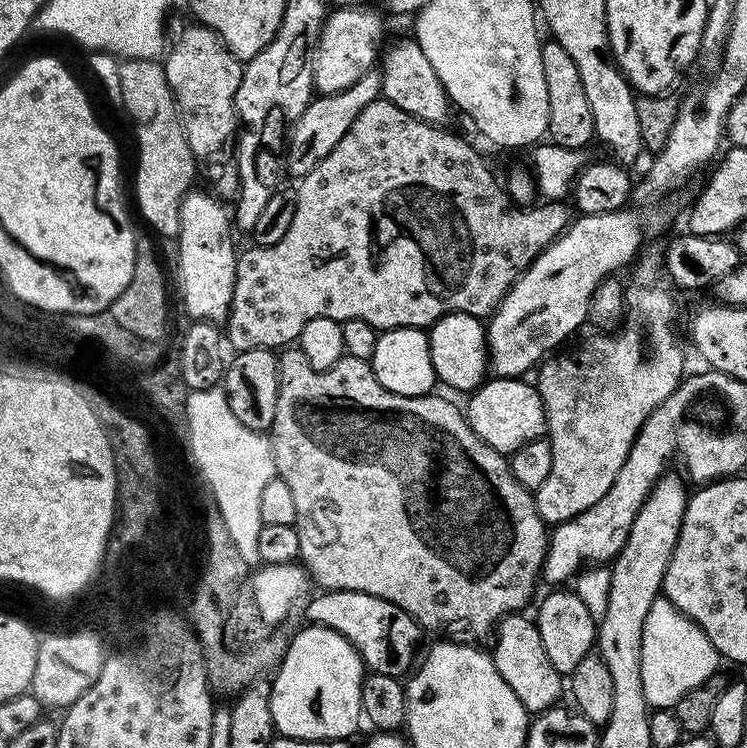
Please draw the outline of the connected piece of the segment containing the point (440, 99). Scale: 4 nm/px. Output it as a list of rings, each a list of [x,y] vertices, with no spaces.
[[[415,39],[400,40],[397,44],[389,43],[388,57],[382,60],[381,87],[383,99],[396,104],[398,110],[406,110],[419,120],[437,126],[447,125],[448,119],[454,113],[454,105],[449,100],[438,74],[434,74],[434,66],[430,66],[426,54],[422,54],[422,46],[416,44]]]

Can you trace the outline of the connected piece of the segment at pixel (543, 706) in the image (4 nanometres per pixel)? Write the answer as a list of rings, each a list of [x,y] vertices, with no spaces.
[[[524,614],[505,616],[494,629],[496,645],[490,648],[490,655],[498,674],[514,694],[518,694],[518,702],[530,714],[545,712],[557,703],[560,691],[565,691],[566,684],[560,672],[550,666],[550,658],[546,658],[546,650],[542,647],[542,634],[538,634],[535,619],[524,617]]]

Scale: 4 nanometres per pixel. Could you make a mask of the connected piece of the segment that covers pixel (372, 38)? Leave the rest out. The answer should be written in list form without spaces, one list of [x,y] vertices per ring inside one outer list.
[[[340,8],[329,11],[328,16],[324,19],[324,26],[320,41],[316,47],[316,55],[313,56],[311,62],[311,70],[314,74],[314,82],[316,83],[315,91],[323,94],[325,92],[341,92],[350,86],[354,86],[354,82],[358,82],[358,78],[362,78],[362,74],[373,71],[378,64],[378,56],[376,60],[376,47],[380,43],[383,45],[384,40],[384,20],[372,8]]]

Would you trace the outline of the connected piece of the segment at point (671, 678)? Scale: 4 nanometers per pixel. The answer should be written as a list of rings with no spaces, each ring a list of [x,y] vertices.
[[[657,598],[654,606],[650,606],[642,630],[642,690],[646,690],[646,698],[653,709],[675,709],[682,694],[717,675],[716,663],[721,660],[710,638],[670,601]]]

